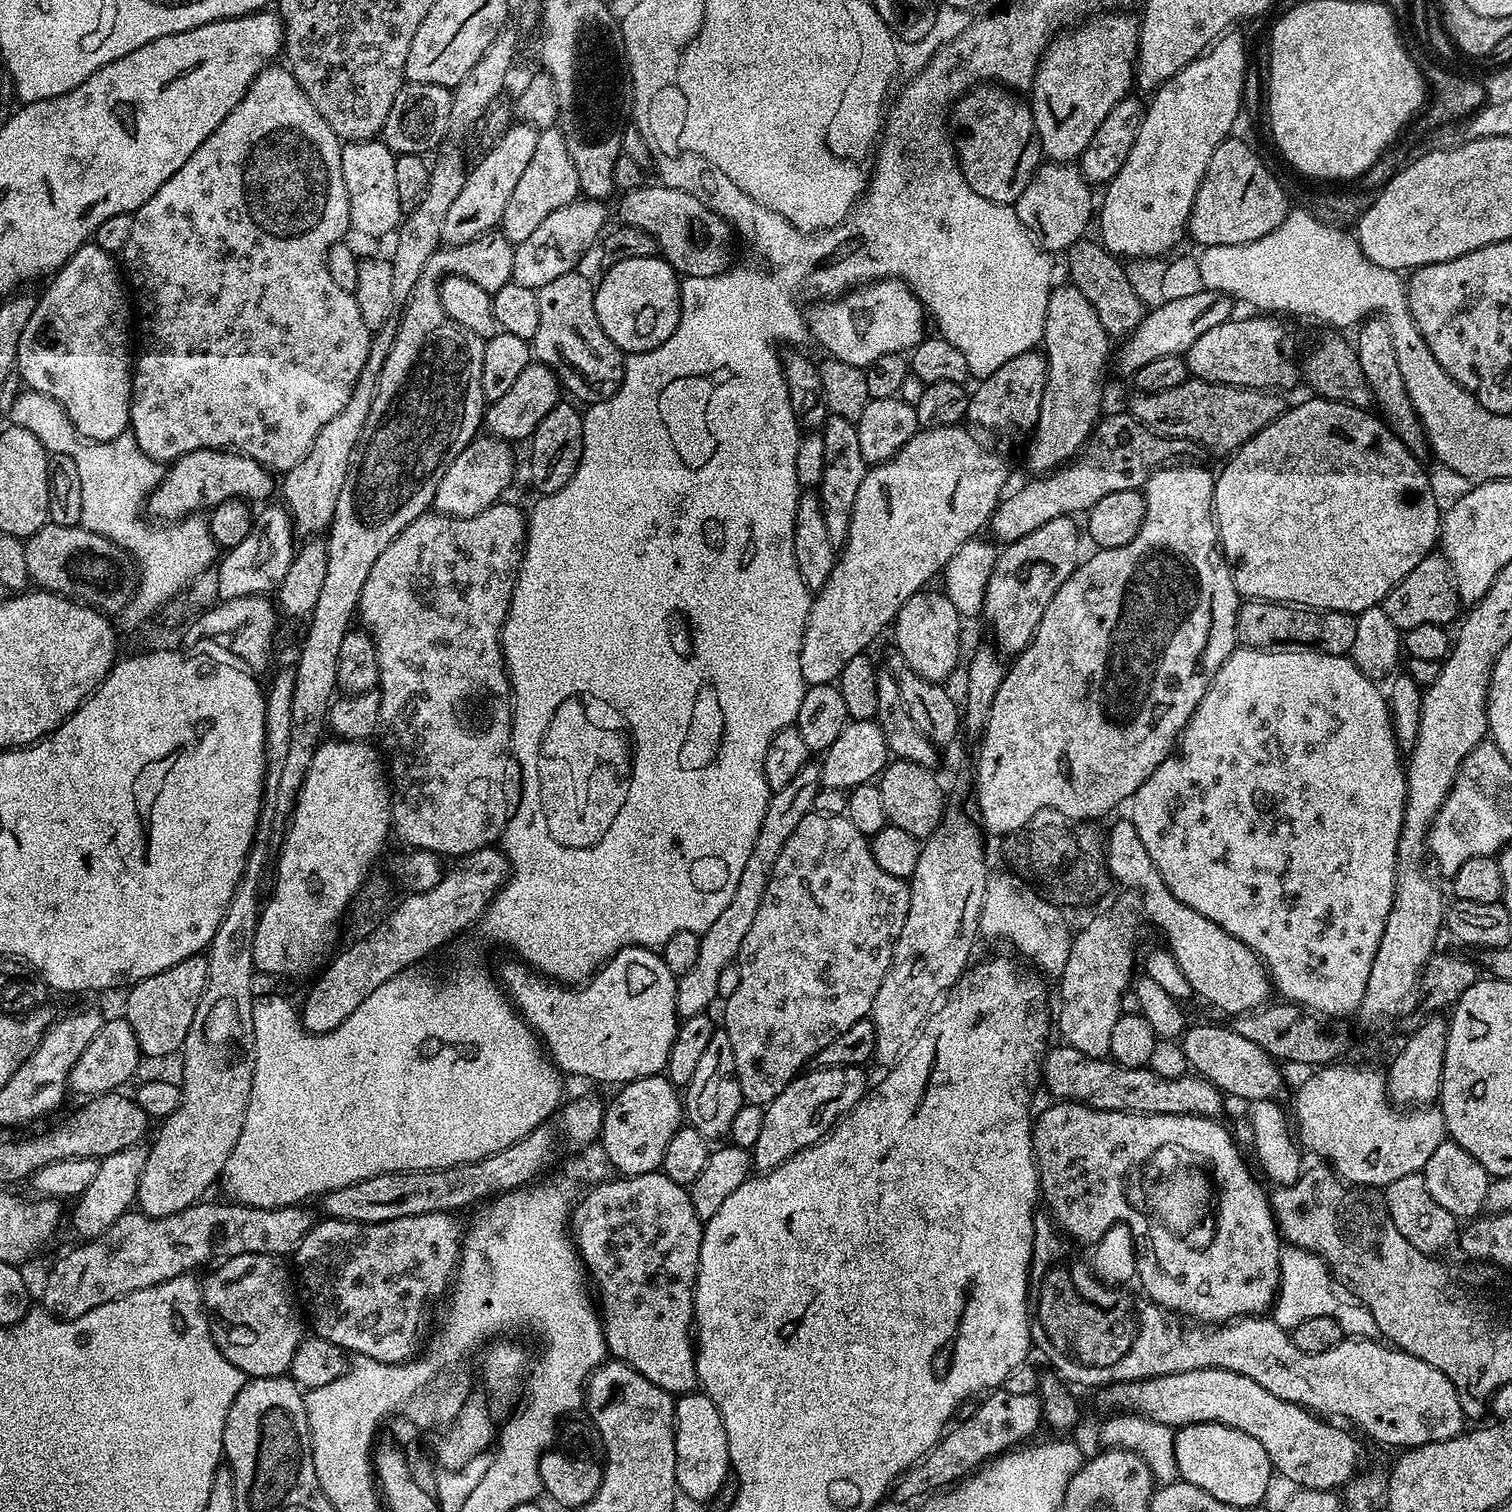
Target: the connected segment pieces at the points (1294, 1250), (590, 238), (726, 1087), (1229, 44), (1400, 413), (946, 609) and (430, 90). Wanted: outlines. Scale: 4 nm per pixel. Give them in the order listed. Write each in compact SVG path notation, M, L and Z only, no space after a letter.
M1287 1245L1280 1251L1280 1291L1272 1307L1272 1319L1281 1329L1291 1332L1299 1323L1318 1317L1334 1317L1350 1338L1373 1339L1379 1335L1374 1316L1357 1301L1342 1300L1334 1292L1331 1272L1315 1252Z
M580 198L574 204L554 210L554 214L545 218L538 225L538 230L534 230L530 238L526 238L526 242L515 245L512 283L539 290L546 286L546 282L554 282L554 278L562 278L562 274L577 271L579 264L576 263L587 254L588 247L596 240L596 235L598 240L605 231L604 219L608 212L604 207L599 200Z
M718 1030L710 1038L710 1046L706 1046L706 1054L702 1054L698 1070L694 1070L694 1078L686 1089L687 1123L709 1142L719 1141L716 1140L719 1136L728 1136L730 1126L734 1122L734 1114L738 1114L741 1103L740 1084L736 1081L734 1066L734 1050L730 1050L730 1038L726 1033Z
M1232 35L1221 36L1208 51L1151 93L1152 105L1149 103L1145 107L1138 138L1134 138L1134 146L1130 146L1130 154L1126 162L1122 162L1122 170L1118 170L1116 177L1103 189L1104 201L1098 204L1098 239L1113 256L1129 256L1132 260L1167 257L1173 251L1171 248L1180 239L1185 239L1198 186L1206 174L1206 166L1210 166L1210 154L1218 150L1221 142L1229 139L1231 132L1228 131L1242 116L1244 75L1248 69L1249 53L1246 48L1244 52L1243 38Z
M1368 318L1359 325L1360 333L1354 339L1354 347L1358 354L1358 366L1362 366L1362 374L1372 391L1372 398L1379 415L1392 433L1409 448L1413 456L1423 457L1426 452L1424 428L1412 408L1410 396L1406 394L1406 384L1402 382L1402 370L1398 370L1398 358L1394 358L1394 342L1390 342L1390 330L1383 318Z
M921 590L898 610L894 621L896 628L895 651L901 652L904 661L919 676L927 680L944 682L948 675L961 663L959 652L959 620L961 614L943 591Z
M405 82L394 98L394 106L390 106L390 114L386 114L386 122L382 139L387 148L401 156L418 156L428 151L439 149L445 143L444 135L452 128L450 106L452 105L452 89L437 84L410 84Z

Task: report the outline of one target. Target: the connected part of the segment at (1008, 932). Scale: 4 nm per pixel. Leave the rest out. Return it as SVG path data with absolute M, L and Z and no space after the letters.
M993 871L986 882L979 935L983 939L985 936L988 940L1005 940L1006 943L1013 944L1021 952L1019 955L1035 965L1045 977L1059 977L1066 966L1066 958L1070 958L1073 937L1064 921L1065 913L1057 905L1045 900L1035 888L1025 884L1015 872L1003 871Z

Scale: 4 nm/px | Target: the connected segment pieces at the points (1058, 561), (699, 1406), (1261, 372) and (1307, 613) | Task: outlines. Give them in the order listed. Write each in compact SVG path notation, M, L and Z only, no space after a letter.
M1072 516L1050 518L1046 526L1038 526L1038 530L1026 534L1026 538L1018 538L1018 542L1007 545L997 555L985 588L982 616L1001 653L1018 654L1031 642L1050 598L1054 598L1058 586L1080 563L1082 532L1076 529L1074 521Z
M693 1390L676 1400L676 1486L692 1500L711 1501L730 1473L726 1426L718 1406L703 1391Z
M1252 314L1249 320L1239 320L1239 318L1233 318L1222 322L1222 326L1210 326L1210 330L1206 330L1206 334L1202 334L1202 338L1198 338L1198 342L1194 342L1194 346L1190 346L1190 350L1186 353L1186 359L1188 362L1189 373L1195 379L1205 380L1211 384L1230 384L1234 388L1259 388L1261 390L1281 390L1280 388L1292 388L1302 376L1302 368L1298 363L1298 356L1296 360L1296 340L1292 337L1292 332L1283 324L1283 319L1277 318L1272 314Z
M1245 599L1236 615L1236 639L1245 648L1276 650L1281 646L1303 646L1331 656L1348 656L1354 646L1355 633L1356 621L1349 613L1335 612L1329 608L1306 608L1294 604L1277 604L1275 600Z

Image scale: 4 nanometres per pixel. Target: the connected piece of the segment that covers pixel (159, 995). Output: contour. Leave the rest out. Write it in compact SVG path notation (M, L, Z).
M198 955L162 970L162 974L150 974L150 978L142 978L127 989L128 1001L122 1016L130 1022L145 1057L172 1056L175 1052L177 1055L183 1049L190 1022L194 1022L194 1010L198 1010L207 981L208 961Z

